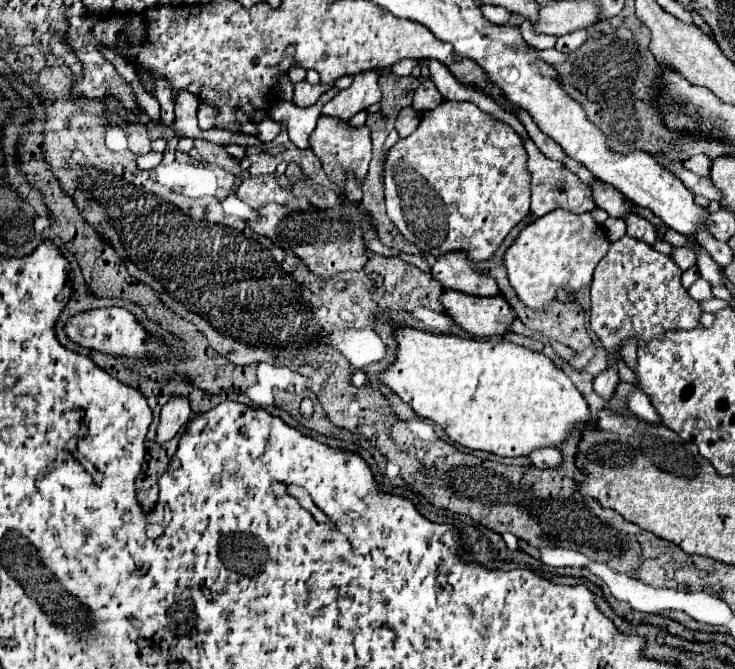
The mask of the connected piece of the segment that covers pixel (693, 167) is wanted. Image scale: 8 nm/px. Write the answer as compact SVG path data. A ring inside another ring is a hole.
M696 154L692 158L688 158L686 162L682 164L686 170L698 174L698 176L710 176L710 166L712 166L712 160L704 154Z

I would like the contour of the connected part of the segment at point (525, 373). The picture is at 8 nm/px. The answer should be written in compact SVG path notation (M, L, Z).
M398 326L398 328L394 328L394 340L398 344L396 362L390 364L384 372L378 374L380 380L382 380L382 384L386 384L394 394L398 394L414 410L416 416L432 420L436 426L440 426L446 432L446 436L452 442L460 444L462 448L484 450L484 452L492 452L492 454L498 454L498 456L510 456L510 458L526 456L532 450L538 450L538 448L544 448L544 446L556 448L572 432L572 428L578 428L578 426L584 426L584 424L590 422L590 410L588 410L588 404L586 404L584 396L574 388L574 384L570 382L570 378L562 370L558 370L542 352L532 352L532 350L528 350L524 346L516 346L512 342L474 340L474 338L460 338L460 336L454 336L454 334L432 334L432 332L424 332L424 330L414 330L410 326Z

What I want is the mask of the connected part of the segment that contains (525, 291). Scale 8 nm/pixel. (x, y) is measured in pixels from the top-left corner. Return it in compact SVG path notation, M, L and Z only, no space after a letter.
M560 208L528 224L506 250L504 262L518 298L528 308L544 308L556 300L556 292L560 288L578 292L590 284L594 268L608 252L608 246L610 240L590 214L572 214Z

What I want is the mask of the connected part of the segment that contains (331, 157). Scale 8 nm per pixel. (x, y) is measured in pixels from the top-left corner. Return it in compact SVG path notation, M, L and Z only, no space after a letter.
M320 116L318 126L312 132L312 136L310 136L310 148L320 158L326 176L334 184L338 184L340 188L346 186L346 172L348 170L356 176L358 184L364 182L364 178L368 174L368 164L370 164L370 158L372 158L372 144L370 144L370 130L368 130L368 126L354 128L354 126L350 126L348 122L344 122L340 118Z

